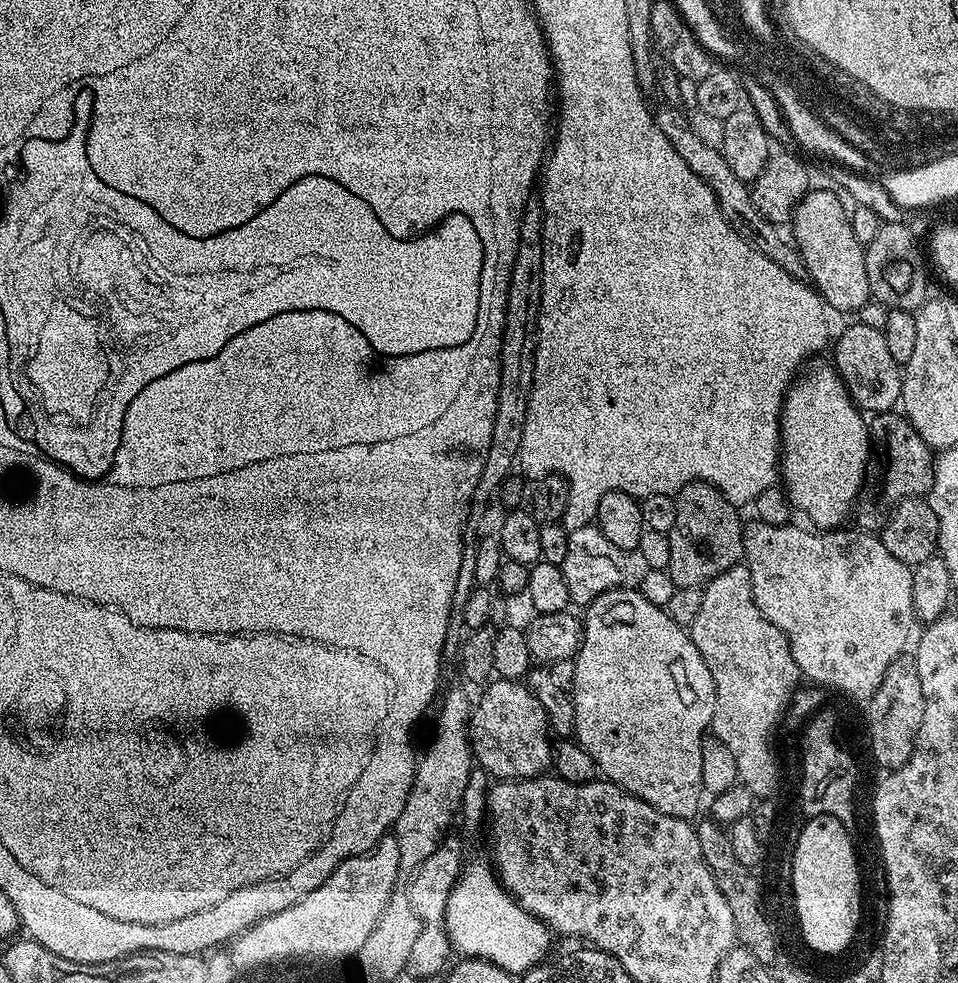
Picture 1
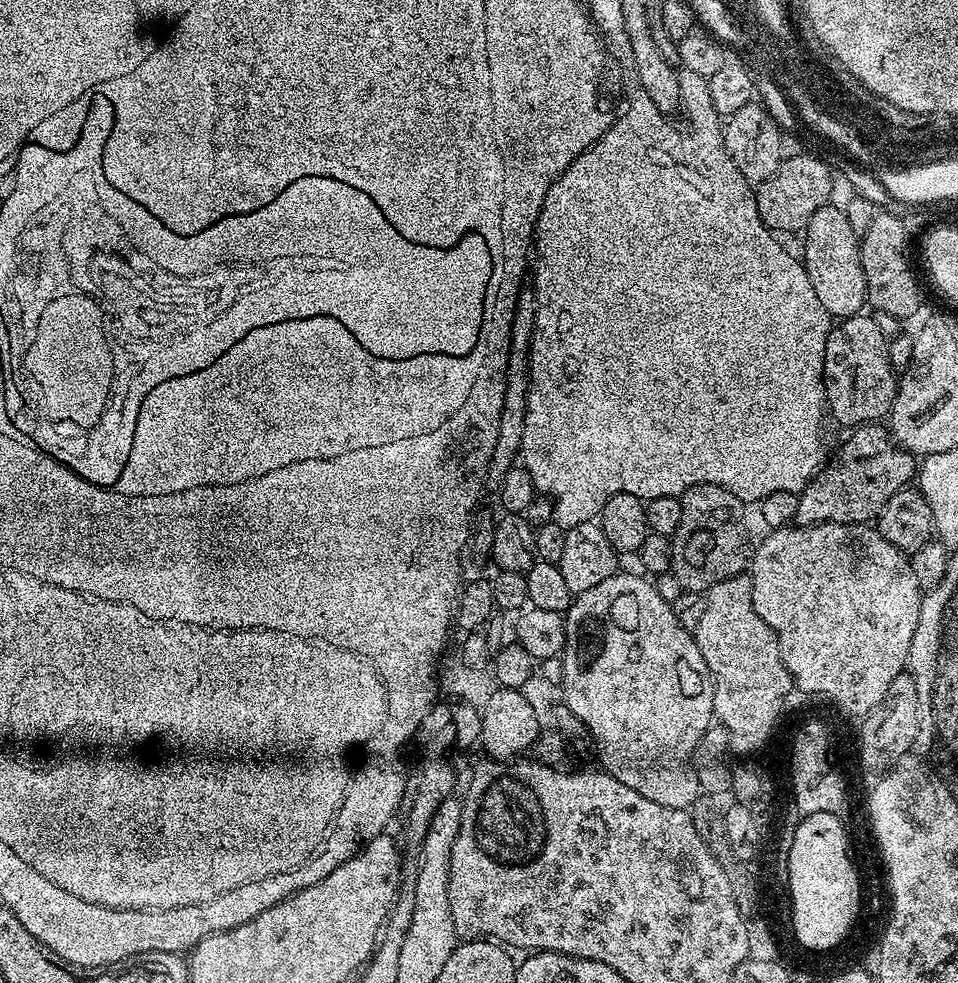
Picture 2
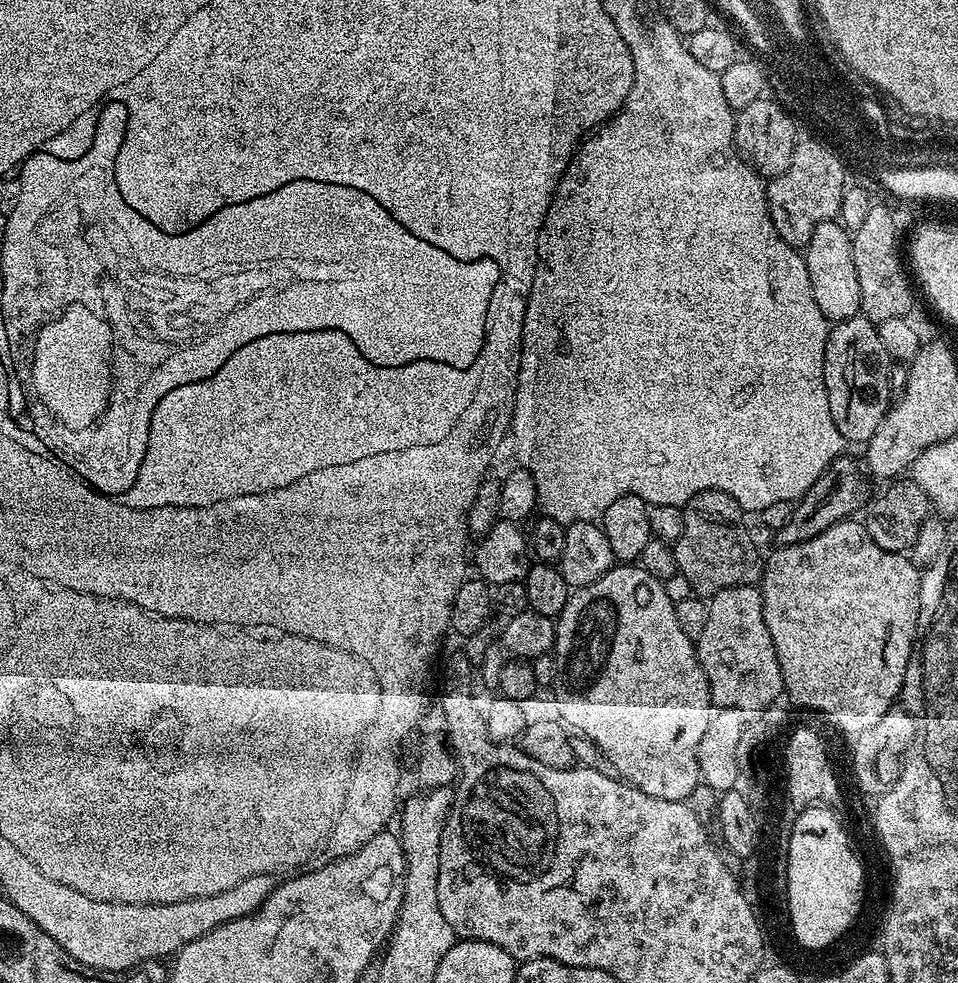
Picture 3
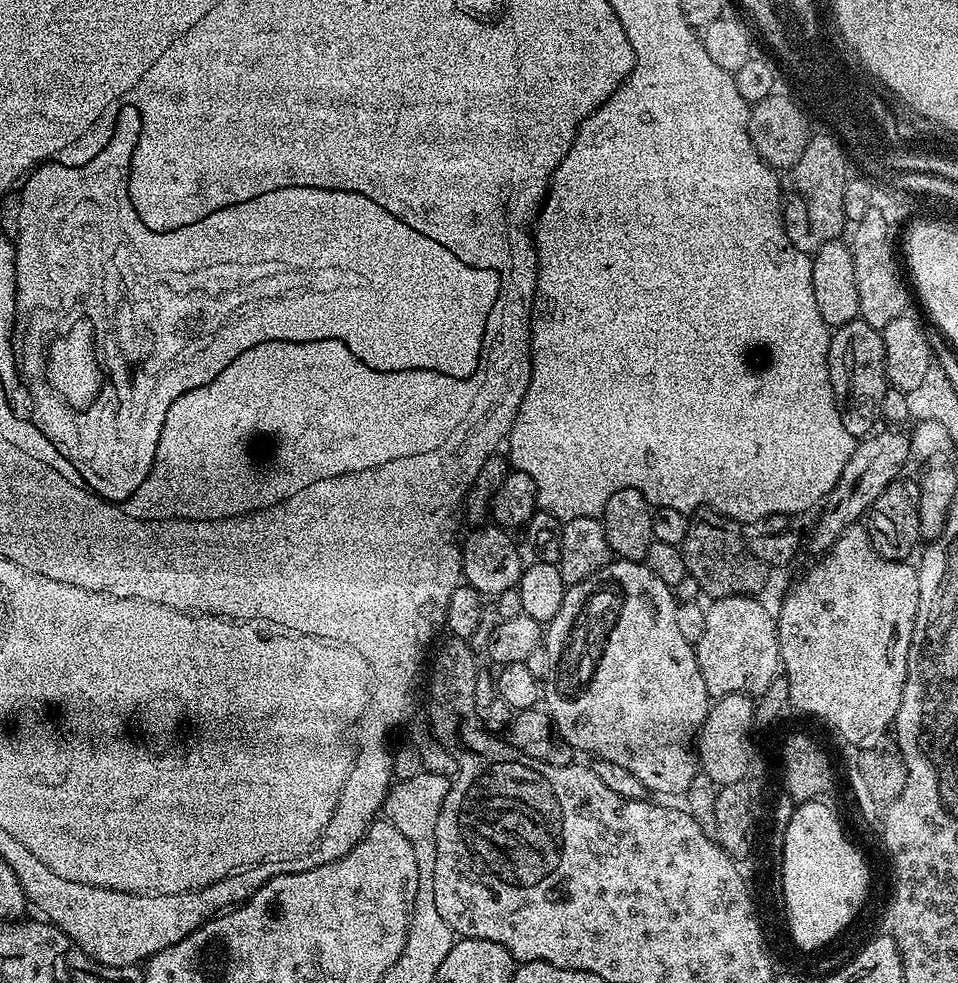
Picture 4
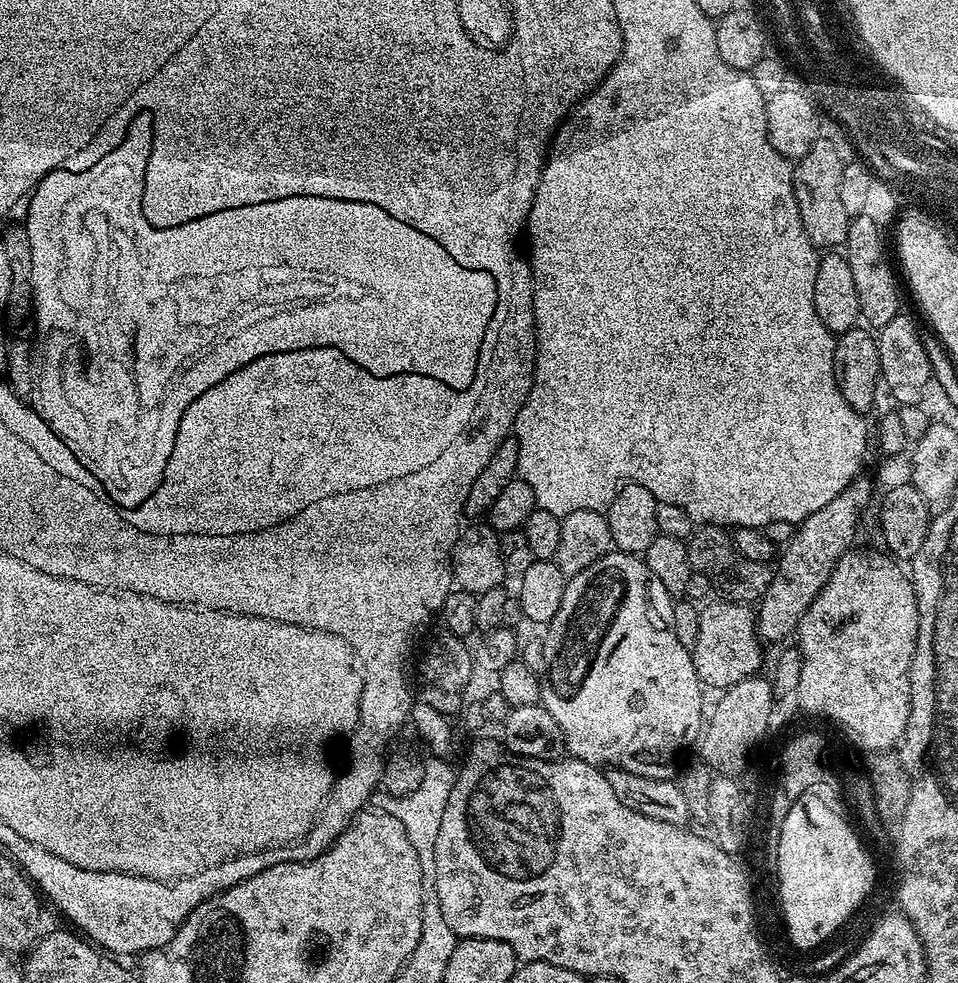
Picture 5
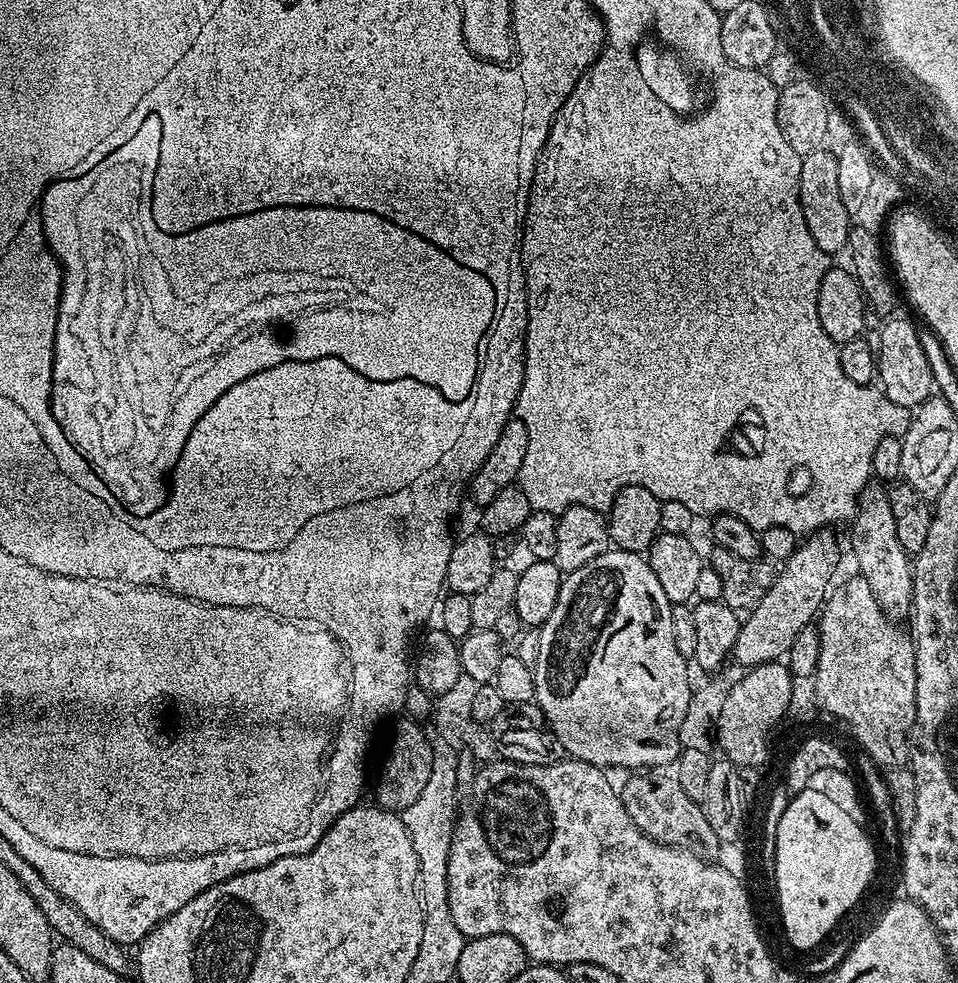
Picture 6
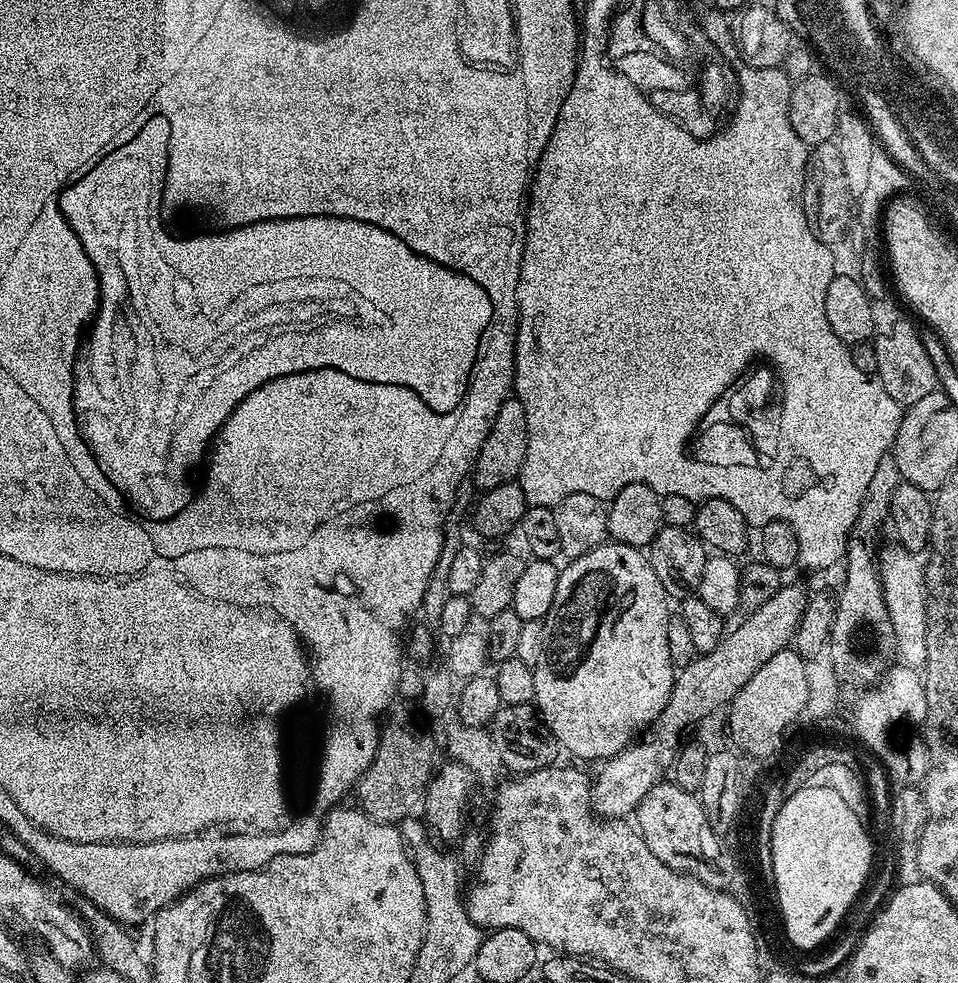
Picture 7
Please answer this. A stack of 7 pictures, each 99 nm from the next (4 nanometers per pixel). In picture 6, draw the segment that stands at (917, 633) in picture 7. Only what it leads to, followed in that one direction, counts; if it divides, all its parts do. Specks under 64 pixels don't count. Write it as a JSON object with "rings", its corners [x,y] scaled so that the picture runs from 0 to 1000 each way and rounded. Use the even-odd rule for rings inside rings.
{"rings":[[[905,492],[895,509],[895,519],[887,541],[887,555],[895,581],[911,601],[918,615],[927,627],[942,631],[951,624],[953,612],[953,586],[949,563],[937,551],[936,539],[929,523],[929,515],[924,512],[924,497]]]}

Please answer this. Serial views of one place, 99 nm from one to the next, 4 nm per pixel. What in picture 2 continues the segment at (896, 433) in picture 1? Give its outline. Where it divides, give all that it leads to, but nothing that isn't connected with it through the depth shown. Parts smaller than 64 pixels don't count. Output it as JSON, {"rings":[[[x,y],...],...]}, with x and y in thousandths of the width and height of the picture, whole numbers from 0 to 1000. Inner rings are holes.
{"rings":[[[922,430],[897,431],[884,443],[873,465],[870,468],[867,465],[834,502],[829,528],[832,534],[904,533],[913,530],[925,511],[929,511],[937,498],[953,491],[958,480],[957,465],[938,455]]]}

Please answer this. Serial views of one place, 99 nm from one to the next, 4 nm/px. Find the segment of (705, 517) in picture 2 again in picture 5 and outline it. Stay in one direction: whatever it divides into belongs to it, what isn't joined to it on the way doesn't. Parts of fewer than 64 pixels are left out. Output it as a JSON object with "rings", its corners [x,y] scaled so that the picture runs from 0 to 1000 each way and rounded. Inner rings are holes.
{"rings":[[[737,533],[728,536],[717,550],[717,555],[723,582],[737,584],[744,599],[753,607],[773,612],[791,612],[800,604],[806,591],[807,579],[802,574],[783,572],[783,568],[775,568],[763,544],[753,534]]]}

